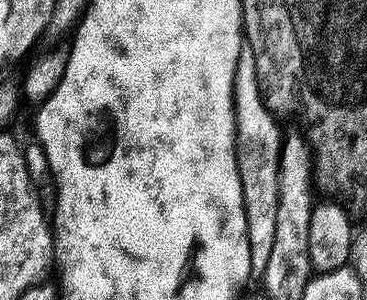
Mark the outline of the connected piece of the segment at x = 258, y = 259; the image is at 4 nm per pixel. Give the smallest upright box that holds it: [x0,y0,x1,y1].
[233,68,283,275]

